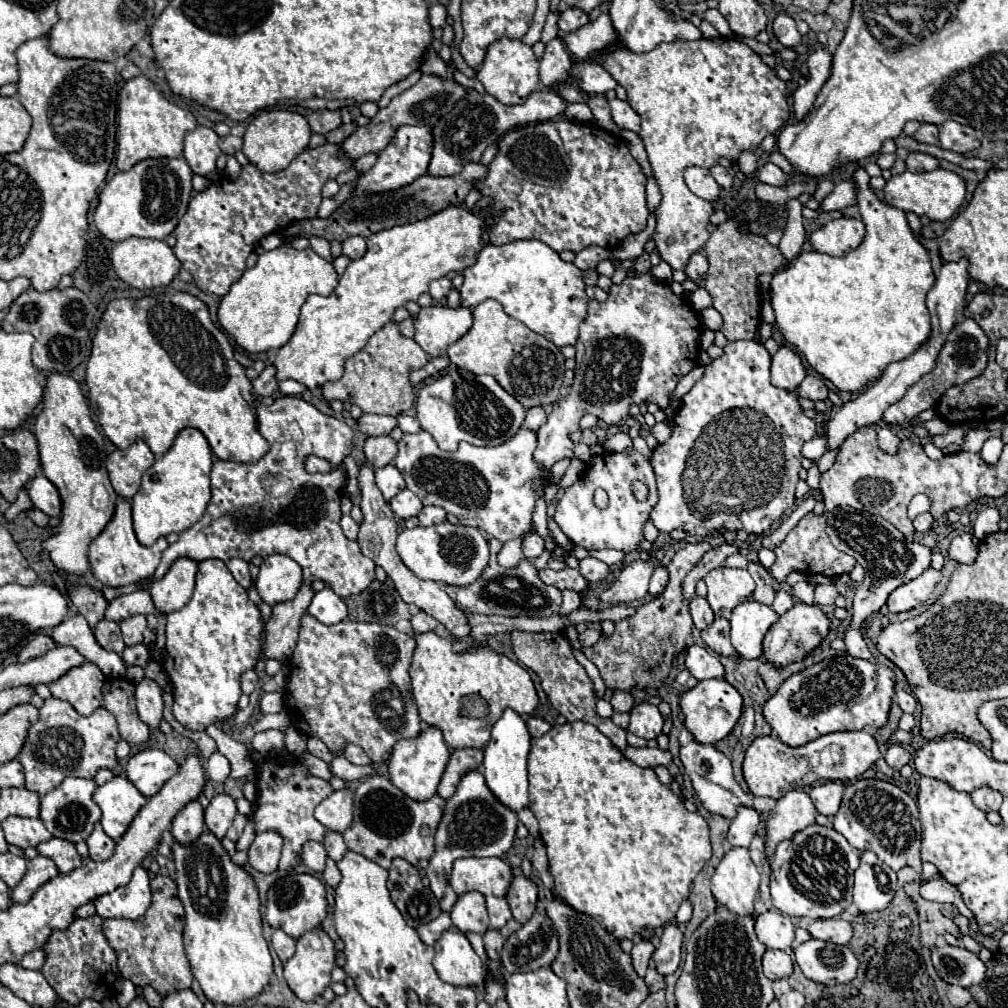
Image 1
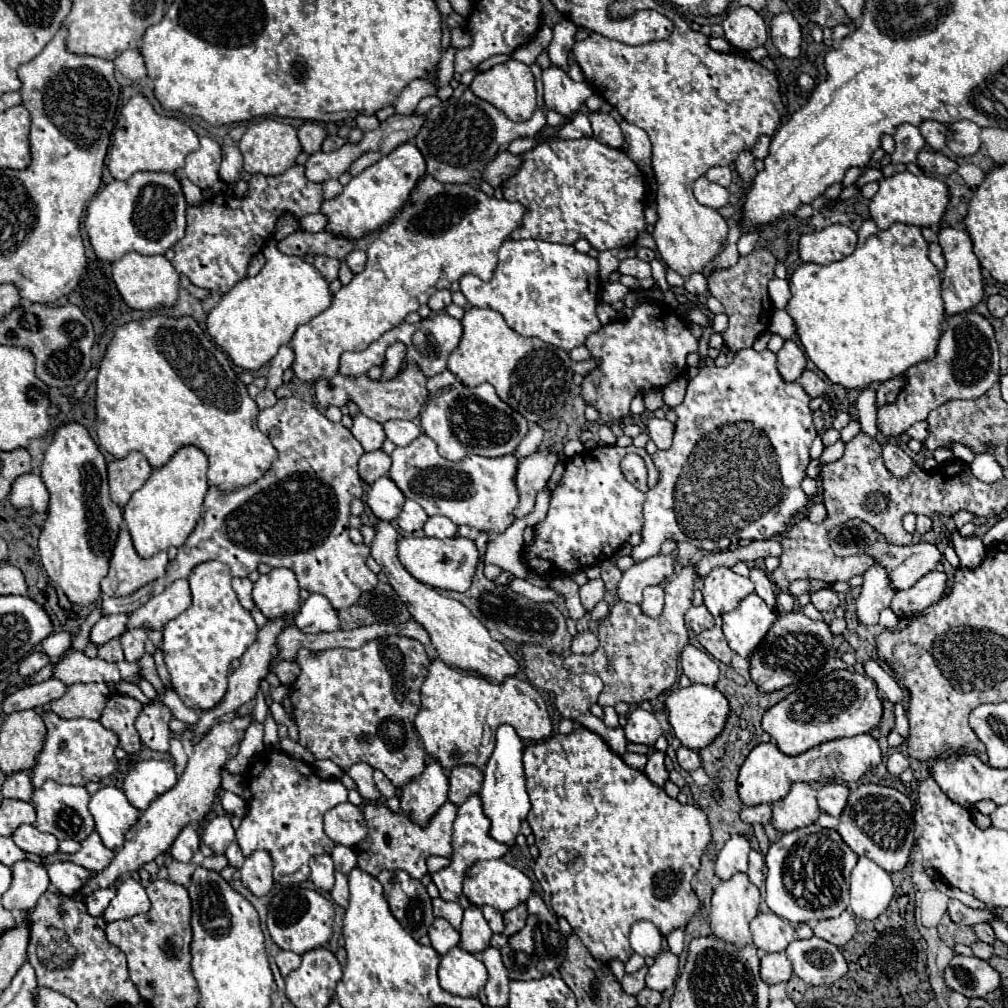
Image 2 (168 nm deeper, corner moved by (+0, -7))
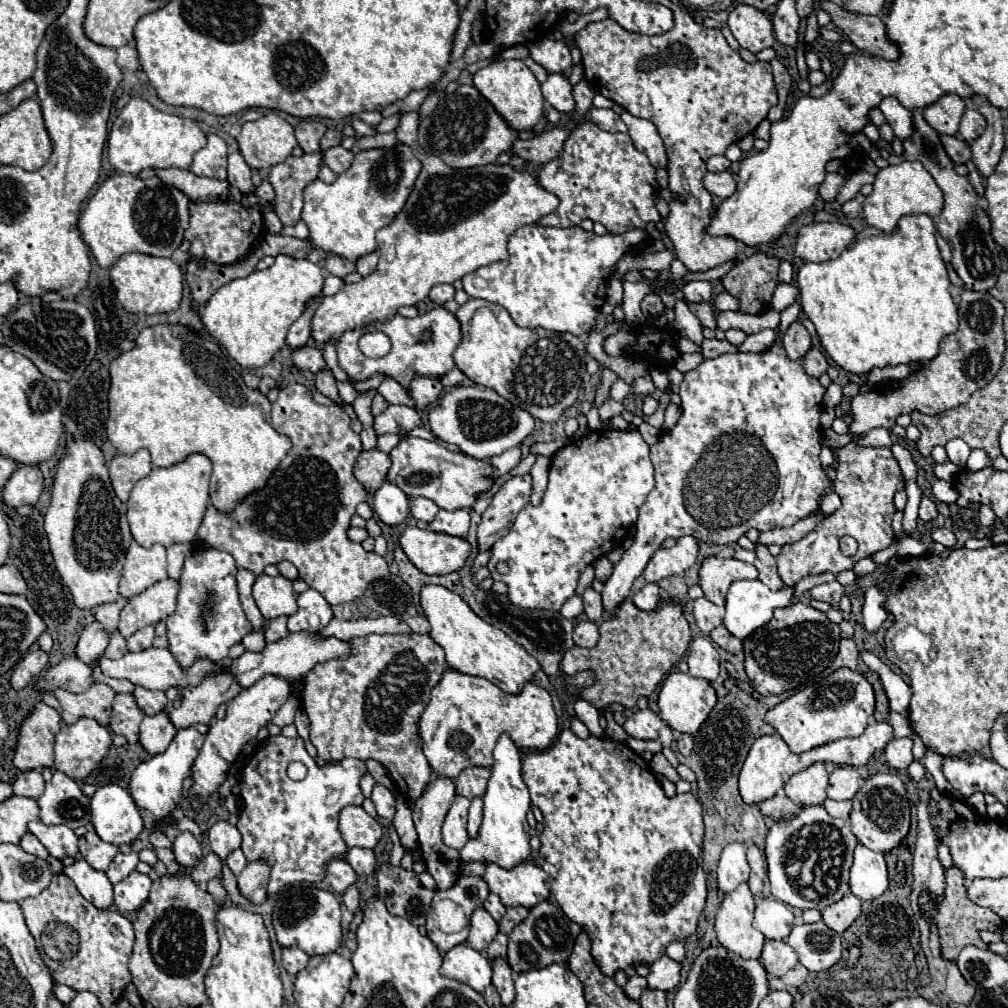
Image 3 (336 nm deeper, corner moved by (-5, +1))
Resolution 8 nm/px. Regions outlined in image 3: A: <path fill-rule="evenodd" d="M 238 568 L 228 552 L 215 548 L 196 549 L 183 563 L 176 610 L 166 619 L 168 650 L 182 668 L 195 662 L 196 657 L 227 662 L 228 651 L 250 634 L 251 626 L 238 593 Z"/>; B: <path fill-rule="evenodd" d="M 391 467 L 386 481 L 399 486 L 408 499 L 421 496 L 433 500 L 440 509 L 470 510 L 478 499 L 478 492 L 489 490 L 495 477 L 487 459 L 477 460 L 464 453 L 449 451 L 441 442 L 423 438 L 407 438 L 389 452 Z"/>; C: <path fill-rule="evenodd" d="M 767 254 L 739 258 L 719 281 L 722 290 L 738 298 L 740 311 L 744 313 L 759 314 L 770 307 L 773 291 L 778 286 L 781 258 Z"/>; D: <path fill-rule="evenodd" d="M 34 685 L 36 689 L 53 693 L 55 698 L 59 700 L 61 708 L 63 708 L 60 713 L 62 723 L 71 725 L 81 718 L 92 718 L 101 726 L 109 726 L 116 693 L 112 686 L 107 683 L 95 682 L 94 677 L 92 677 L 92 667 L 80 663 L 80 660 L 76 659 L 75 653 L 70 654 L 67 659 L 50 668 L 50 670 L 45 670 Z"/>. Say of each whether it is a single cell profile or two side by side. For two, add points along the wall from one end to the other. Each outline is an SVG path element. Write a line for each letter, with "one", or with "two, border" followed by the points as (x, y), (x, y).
A: one
B: one
C: one
D: two, border (94, 681), (87, 689), (81, 692), (69, 691), (62, 687), (56, 687), (51, 692)

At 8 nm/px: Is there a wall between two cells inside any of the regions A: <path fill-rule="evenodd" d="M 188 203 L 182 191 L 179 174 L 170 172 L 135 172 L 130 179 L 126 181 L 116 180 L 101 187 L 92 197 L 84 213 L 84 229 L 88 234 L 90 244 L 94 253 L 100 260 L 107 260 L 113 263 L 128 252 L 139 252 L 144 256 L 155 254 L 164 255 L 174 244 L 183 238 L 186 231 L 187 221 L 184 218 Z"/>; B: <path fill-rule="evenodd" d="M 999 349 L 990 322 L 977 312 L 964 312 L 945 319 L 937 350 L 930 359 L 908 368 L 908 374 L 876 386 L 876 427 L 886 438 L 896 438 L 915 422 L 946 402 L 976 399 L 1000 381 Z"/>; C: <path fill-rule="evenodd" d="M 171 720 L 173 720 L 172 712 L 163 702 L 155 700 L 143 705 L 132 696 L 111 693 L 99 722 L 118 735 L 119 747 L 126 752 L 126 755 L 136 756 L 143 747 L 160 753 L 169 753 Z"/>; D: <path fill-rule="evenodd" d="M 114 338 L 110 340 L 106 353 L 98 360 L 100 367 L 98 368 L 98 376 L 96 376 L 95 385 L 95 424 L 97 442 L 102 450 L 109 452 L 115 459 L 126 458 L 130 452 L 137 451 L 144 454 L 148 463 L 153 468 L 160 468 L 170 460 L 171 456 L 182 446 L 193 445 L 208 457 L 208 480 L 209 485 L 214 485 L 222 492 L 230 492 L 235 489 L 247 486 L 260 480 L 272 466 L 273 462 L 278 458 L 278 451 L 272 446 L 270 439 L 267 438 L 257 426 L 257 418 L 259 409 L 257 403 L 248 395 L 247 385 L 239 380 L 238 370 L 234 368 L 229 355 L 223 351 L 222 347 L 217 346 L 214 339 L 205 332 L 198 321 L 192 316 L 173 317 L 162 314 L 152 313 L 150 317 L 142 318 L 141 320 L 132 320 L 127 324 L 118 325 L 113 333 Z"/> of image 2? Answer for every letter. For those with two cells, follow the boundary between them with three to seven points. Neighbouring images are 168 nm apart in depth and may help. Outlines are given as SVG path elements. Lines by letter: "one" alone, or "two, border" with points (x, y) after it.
A: one
B: two, border (907, 375), (908, 380), (895, 400), (877, 409)
C: two, border (143, 705), (134, 720), (135, 730), (143, 746)
D: one

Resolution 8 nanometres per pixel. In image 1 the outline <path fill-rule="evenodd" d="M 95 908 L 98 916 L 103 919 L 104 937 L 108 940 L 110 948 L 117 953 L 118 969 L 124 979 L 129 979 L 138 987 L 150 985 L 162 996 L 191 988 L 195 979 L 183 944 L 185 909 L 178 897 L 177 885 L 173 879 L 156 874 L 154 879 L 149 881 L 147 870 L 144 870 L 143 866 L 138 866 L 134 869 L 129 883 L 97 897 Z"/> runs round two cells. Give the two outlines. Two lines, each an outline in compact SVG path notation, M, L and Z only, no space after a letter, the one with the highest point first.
M138 866L134 869L130 882L123 887L118 887L106 895L95 899L95 908L98 916L102 919L138 919L142 917L151 904L151 887L147 870L143 866Z
M156 874L149 881L151 887L151 904L146 913L138 919L103 919L102 932L108 940L110 948L117 953L117 965L124 979L129 979L134 985L144 987L150 985L160 995L175 993L183 989L190 989L195 981L192 976L190 960L186 956L183 944L183 930L185 923L185 909L178 897L177 885L166 875Z

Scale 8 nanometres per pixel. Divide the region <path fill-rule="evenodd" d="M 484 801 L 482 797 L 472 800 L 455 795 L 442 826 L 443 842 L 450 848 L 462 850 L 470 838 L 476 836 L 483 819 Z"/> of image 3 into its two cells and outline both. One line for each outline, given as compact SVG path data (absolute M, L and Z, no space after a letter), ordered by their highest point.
M455 795L453 805L449 808L442 826L443 842L450 848L461 851L470 839L467 831L469 806L469 798Z
M475 797L470 800L467 826L467 831L470 838L475 837L477 831L479 831L483 819L483 807L484 801L482 797Z

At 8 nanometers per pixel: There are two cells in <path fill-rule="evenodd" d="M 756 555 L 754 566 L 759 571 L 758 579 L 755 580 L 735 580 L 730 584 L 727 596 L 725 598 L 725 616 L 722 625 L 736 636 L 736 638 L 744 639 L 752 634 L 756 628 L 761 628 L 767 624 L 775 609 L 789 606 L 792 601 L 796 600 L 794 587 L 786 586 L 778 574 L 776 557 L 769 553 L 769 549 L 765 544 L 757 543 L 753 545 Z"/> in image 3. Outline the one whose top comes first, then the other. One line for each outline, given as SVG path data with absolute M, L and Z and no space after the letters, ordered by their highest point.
M757 543L753 545L756 555L754 566L759 571L758 579L766 584L770 590L782 590L786 584L778 574L776 557L769 553L769 549L765 544Z
M759 579L735 580L730 584L727 591L724 605L726 612L722 625L736 638L744 639L752 634L756 628L761 628L761 626L767 624L771 620L775 609L789 606L794 600L796 600L796 594L792 586L785 585L782 590L773 591Z

